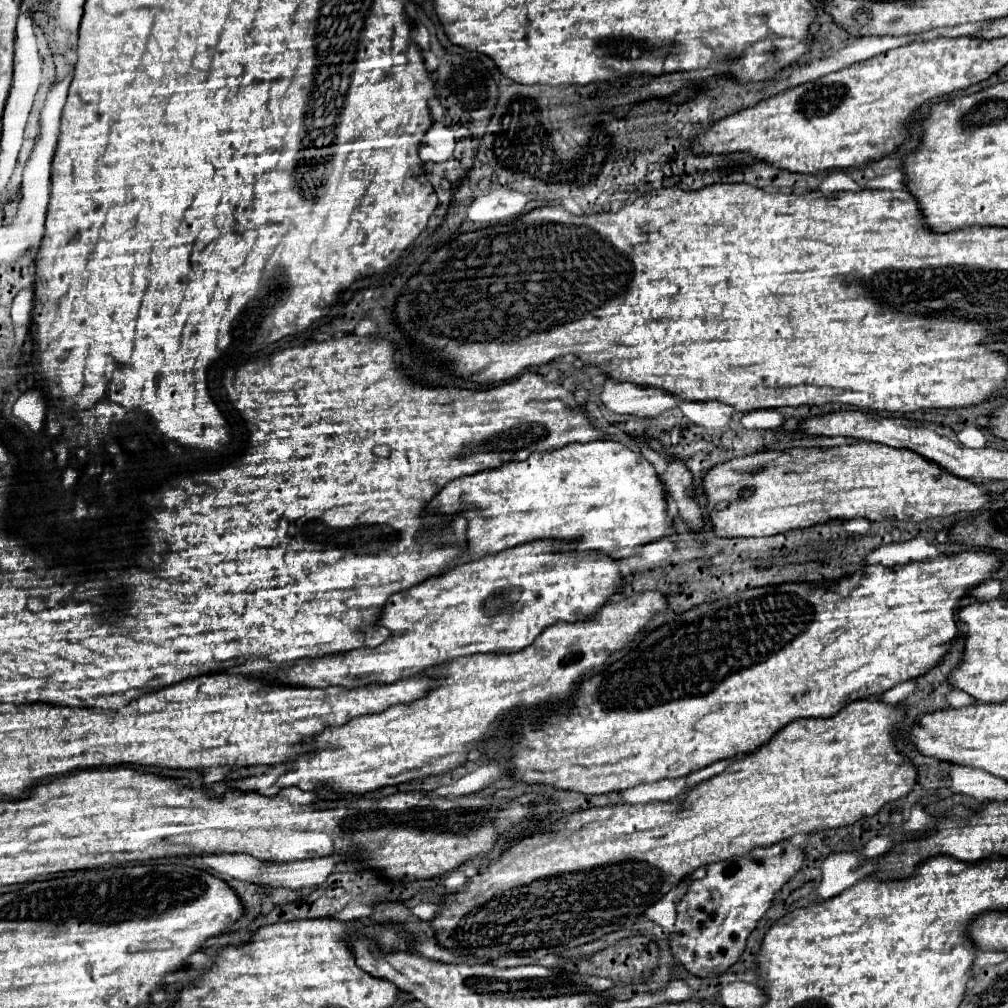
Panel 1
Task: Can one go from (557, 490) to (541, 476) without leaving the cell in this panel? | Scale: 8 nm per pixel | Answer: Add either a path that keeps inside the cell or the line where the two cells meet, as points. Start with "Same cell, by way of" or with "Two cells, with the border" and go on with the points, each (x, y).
Same cell, by way of (548, 484)

